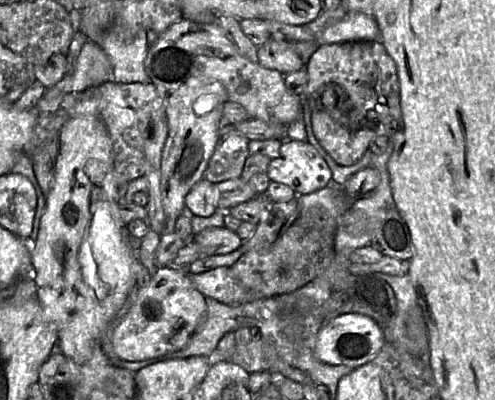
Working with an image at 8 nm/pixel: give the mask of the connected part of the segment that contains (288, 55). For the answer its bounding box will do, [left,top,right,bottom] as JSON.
[257,37,304,75]

